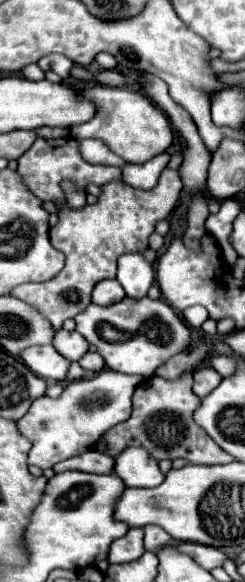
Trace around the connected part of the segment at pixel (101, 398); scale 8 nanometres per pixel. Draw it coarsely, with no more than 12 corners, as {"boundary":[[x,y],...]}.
{"boundary":[[104,369],[16,421],[50,469],[130,417],[142,377]]}

